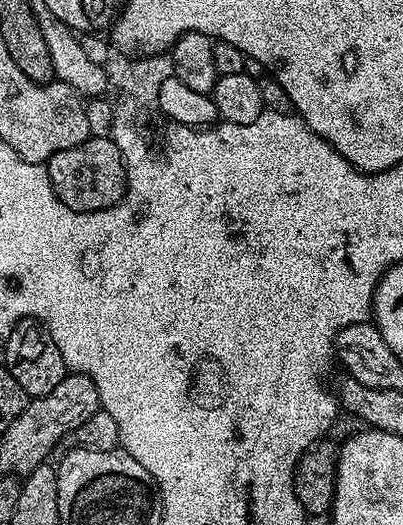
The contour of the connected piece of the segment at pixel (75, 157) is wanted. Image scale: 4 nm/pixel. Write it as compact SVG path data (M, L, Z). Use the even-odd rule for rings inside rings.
M91 137L74 148L62 148L62 152L54 152L54 156L48 158L46 165L58 200L62 200L66 208L74 208L74 212L94 212L118 204L128 184L124 157L111 137Z

